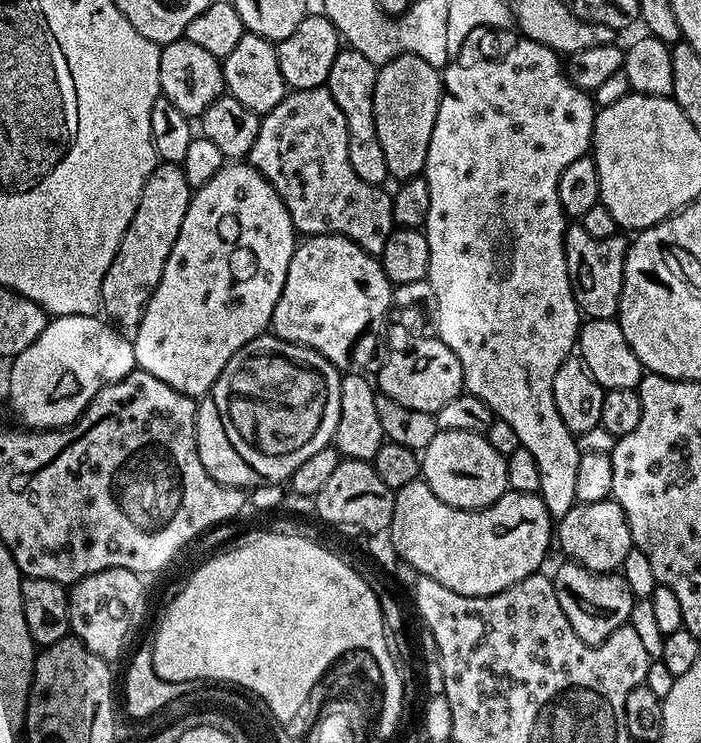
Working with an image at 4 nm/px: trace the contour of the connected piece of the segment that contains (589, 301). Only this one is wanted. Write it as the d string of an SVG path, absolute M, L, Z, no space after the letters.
M572 222L564 230L566 270L572 283L576 307L587 319L611 320L620 311L620 295L624 281L624 267L629 241L617 234L610 238L592 238L586 234L583 223Z

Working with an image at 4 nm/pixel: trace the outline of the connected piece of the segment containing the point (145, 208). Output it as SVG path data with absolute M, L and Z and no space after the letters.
M160 162L149 174L142 186L134 218L126 234L122 234L114 262L110 262L110 270L106 270L106 278L102 278L102 312L113 325L124 330L134 330L139 326L142 314L162 278L162 270L166 270L166 258L170 258L170 250L174 250L174 242L178 238L178 230L182 230L182 218L186 218L193 191L180 164Z

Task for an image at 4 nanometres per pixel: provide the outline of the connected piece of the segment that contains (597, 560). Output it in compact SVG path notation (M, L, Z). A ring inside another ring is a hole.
M611 498L598 502L579 502L558 520L558 544L569 561L589 568L591 572L614 572L623 569L626 554L634 547L630 526L622 506Z

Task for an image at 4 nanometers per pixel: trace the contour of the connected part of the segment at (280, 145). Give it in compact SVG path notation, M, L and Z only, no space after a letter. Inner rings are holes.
M327 86L310 90L292 90L284 95L274 110L263 113L260 118L258 139L246 157L247 163L261 172L274 186L282 198L297 233L309 236L344 236L354 241L371 256L379 257L390 234L394 231L392 222L391 195L379 184L367 184L354 174L350 166L346 114L338 110L338 102Z

